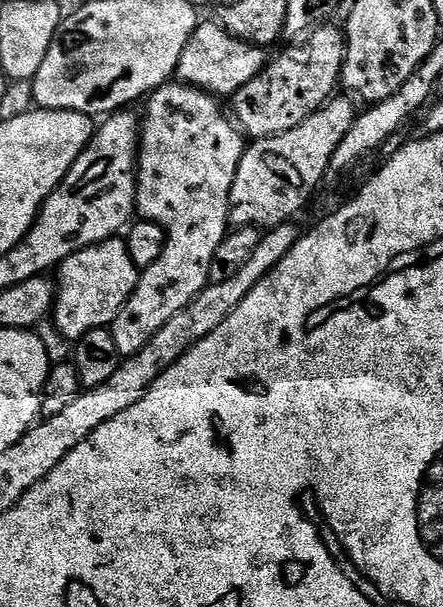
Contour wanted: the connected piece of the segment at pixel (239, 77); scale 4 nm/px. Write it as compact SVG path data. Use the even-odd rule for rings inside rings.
M202 22L192 34L192 38L188 38L184 54L180 54L176 76L181 83L191 84L193 88L209 92L215 98L229 98L236 90L240 90L240 86L252 82L252 78L262 73L268 63L266 55L267 53L256 45L228 34L222 29L221 23Z

